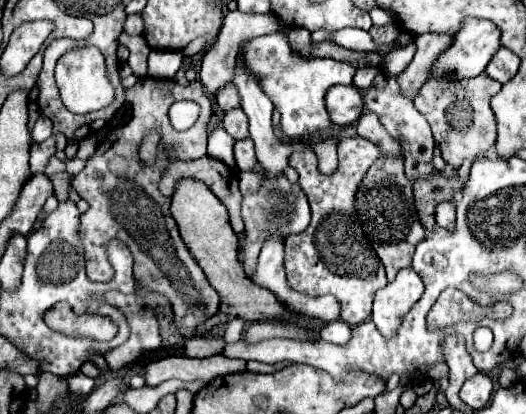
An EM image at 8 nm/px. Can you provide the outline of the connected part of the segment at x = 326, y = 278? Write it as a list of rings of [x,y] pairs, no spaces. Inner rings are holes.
[[[343,138],[339,142],[339,166],[333,174],[321,174],[318,158],[313,150],[293,152],[289,164],[299,172],[299,184],[305,190],[311,204],[311,224],[305,232],[285,238],[285,272],[293,290],[309,296],[333,294],[341,302],[341,320],[349,326],[357,326],[371,316],[373,296],[387,284],[385,268],[377,254],[357,226],[355,192],[357,184],[365,176],[367,168],[381,156],[381,150],[361,138]]]

